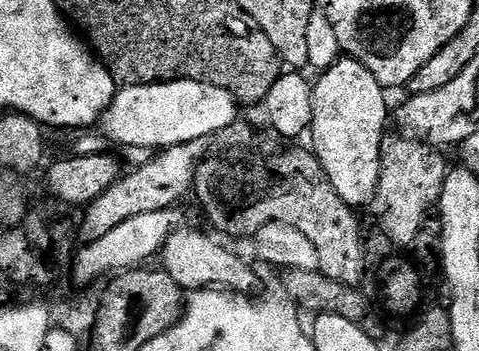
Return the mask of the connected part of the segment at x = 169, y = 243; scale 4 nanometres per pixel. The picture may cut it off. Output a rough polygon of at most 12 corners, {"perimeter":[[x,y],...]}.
{"perimeter":[[181,226],[164,242],[163,270],[185,292],[252,293],[244,259]]}

